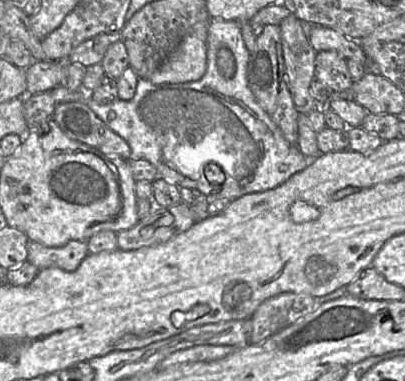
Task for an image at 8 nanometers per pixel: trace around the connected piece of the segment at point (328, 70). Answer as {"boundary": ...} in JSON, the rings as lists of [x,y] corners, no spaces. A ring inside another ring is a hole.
{"boundary":[[[336,51],[317,53],[315,76],[336,92],[347,92],[353,84],[346,59]]]}

